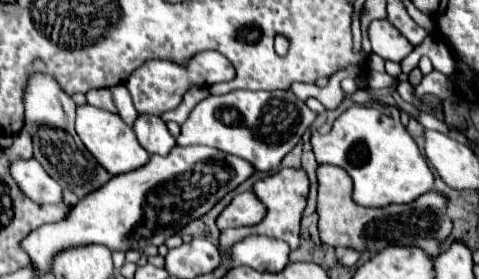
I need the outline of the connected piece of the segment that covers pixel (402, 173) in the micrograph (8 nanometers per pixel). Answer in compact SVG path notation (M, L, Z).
M352 105L334 121L330 133L312 135L310 143L318 163L332 163L350 173L358 205L384 207L390 203L410 203L434 189L434 173L408 129L398 117L390 117L376 107Z

